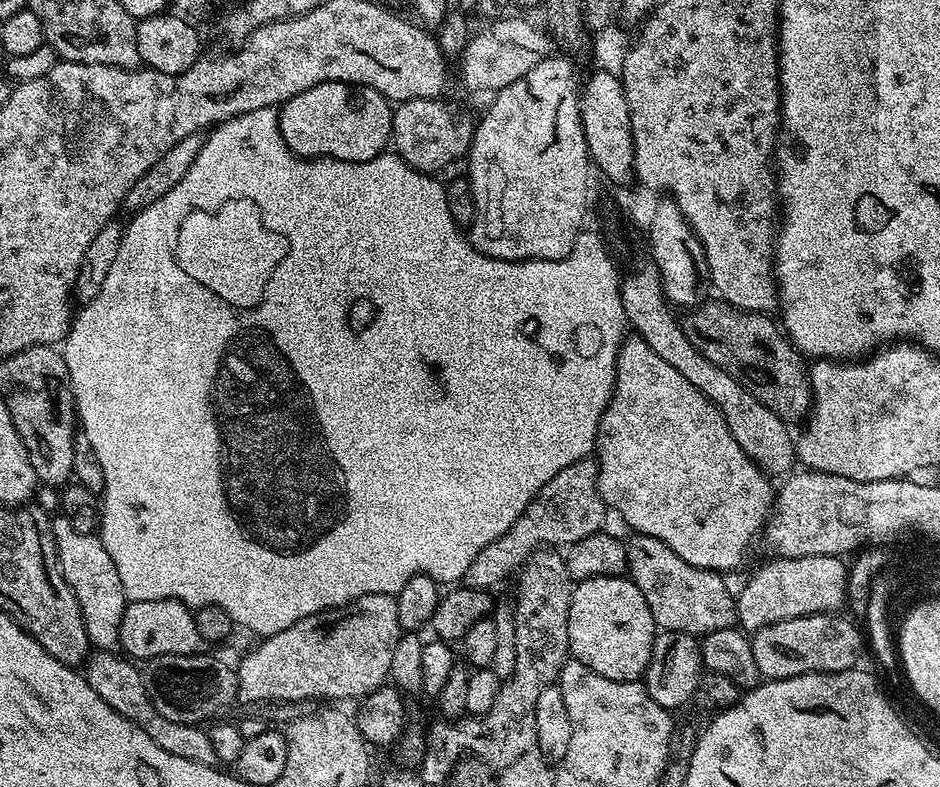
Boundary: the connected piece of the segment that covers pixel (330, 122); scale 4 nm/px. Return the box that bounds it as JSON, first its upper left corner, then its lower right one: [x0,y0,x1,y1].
[278,80,390,162]

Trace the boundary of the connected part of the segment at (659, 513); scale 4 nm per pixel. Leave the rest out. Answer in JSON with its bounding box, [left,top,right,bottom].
[594,334,774,574]

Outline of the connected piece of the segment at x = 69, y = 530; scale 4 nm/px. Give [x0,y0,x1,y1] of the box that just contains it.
[52,515,126,650]

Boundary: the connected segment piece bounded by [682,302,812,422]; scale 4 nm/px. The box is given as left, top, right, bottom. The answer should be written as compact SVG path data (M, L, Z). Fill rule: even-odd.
M723 302L715 303L701 303L682 320L684 333L692 345L706 359L714 362L714 366L722 366L734 382L754 394L762 406L778 414L781 420L803 421L812 406L810 372L806 364L804 368L801 353L782 331L781 325L763 312L743 312Z

